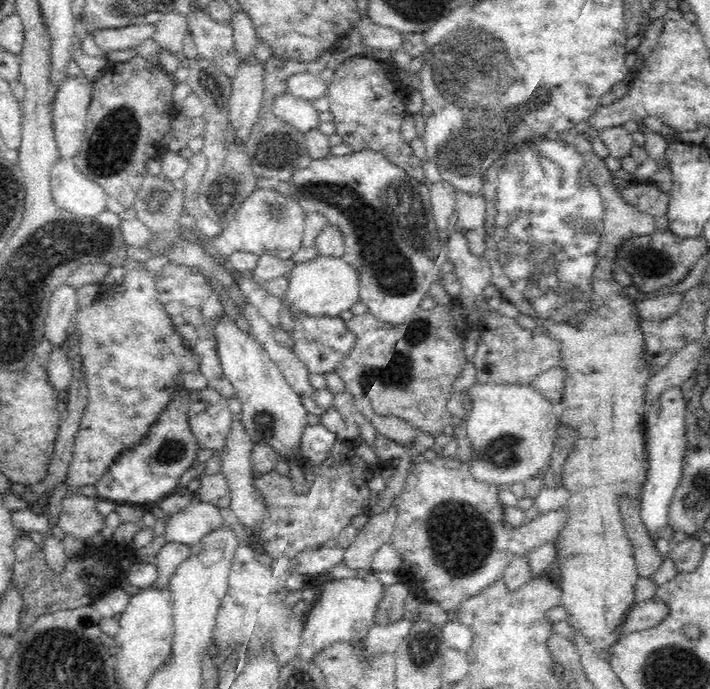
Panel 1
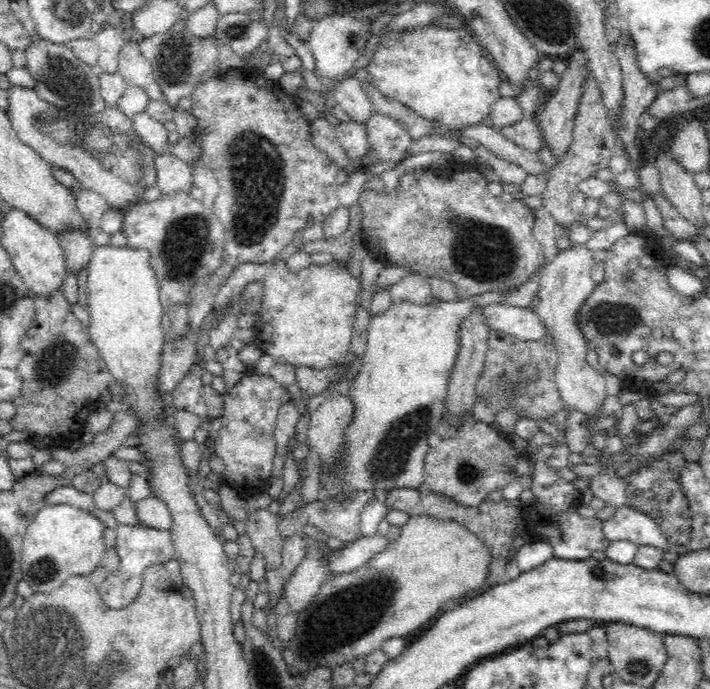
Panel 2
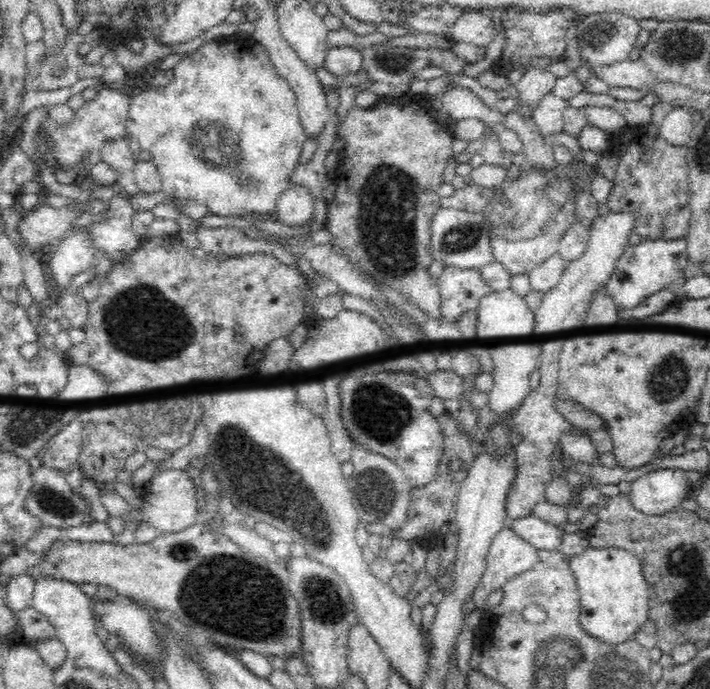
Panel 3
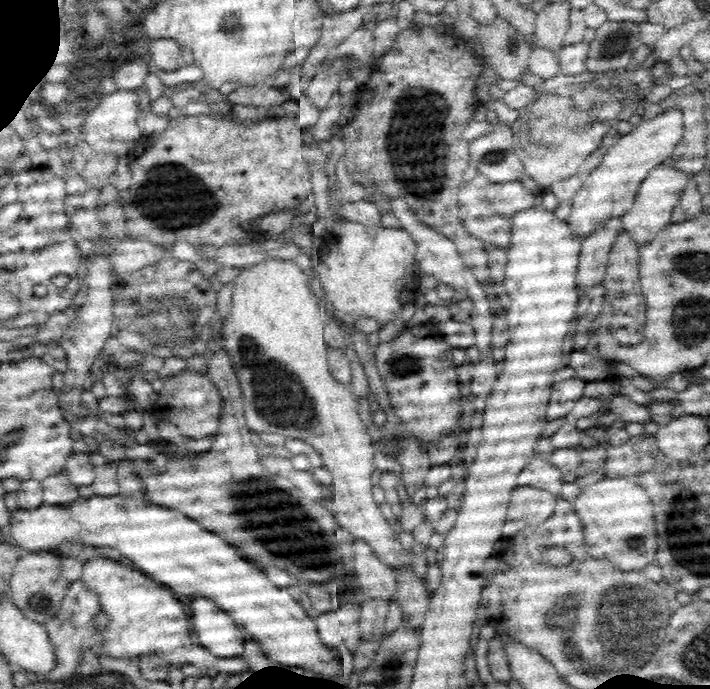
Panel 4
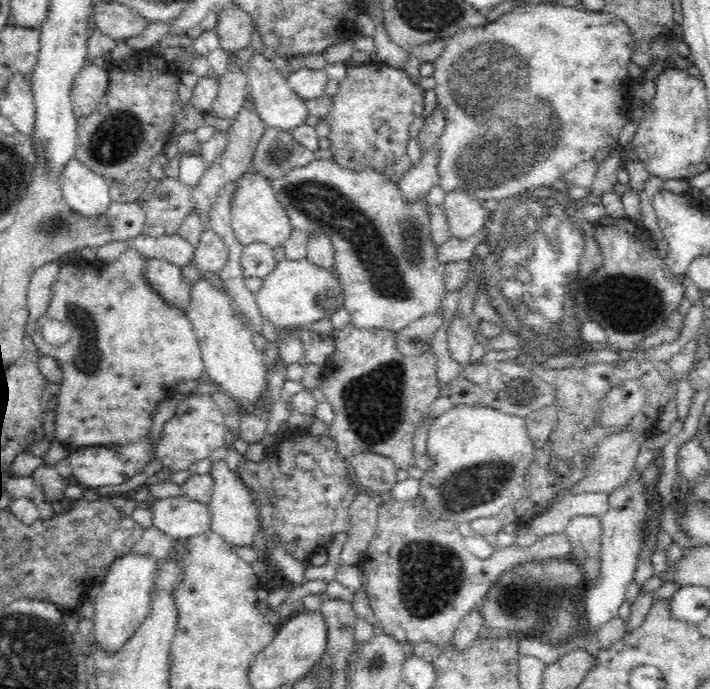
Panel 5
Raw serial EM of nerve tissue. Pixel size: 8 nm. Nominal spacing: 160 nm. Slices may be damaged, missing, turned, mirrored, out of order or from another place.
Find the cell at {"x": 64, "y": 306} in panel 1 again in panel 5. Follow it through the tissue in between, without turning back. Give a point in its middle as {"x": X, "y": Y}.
{"x": 39, "y": 291}

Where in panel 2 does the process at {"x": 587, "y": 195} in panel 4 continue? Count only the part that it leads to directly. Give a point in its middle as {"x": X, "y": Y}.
{"x": 20, "y": 177}

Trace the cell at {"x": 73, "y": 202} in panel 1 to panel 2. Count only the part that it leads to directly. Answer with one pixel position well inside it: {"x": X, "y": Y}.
{"x": 35, "y": 252}

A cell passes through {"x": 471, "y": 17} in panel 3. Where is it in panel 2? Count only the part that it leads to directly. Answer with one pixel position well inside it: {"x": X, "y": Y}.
{"x": 160, "y": 15}

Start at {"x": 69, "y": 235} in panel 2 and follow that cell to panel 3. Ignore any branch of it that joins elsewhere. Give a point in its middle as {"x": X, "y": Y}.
{"x": 540, "y": 426}

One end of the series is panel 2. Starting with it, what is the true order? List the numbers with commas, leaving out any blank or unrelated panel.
2, 4, 3, 5, 1

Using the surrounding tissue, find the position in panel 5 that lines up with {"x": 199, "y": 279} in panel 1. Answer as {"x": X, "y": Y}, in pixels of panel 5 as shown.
{"x": 195, "y": 274}

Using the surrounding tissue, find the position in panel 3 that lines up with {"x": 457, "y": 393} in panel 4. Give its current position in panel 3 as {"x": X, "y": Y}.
{"x": 437, "y": 440}

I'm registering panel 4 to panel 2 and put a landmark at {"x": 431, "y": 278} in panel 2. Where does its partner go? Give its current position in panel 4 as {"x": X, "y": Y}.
{"x": 245, "y": 209}

